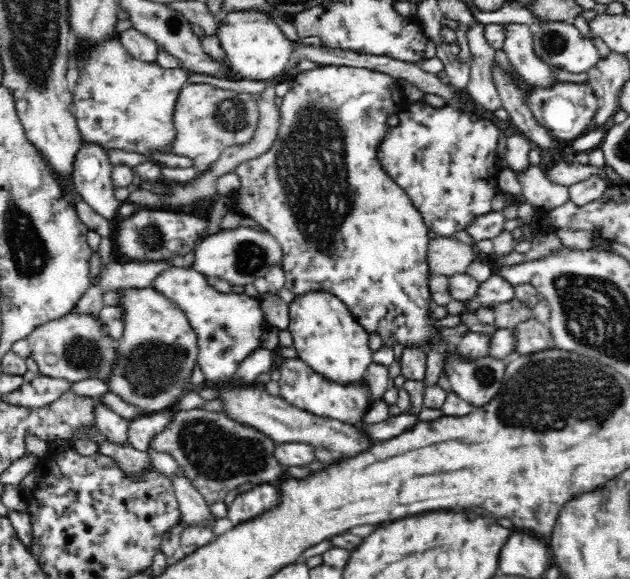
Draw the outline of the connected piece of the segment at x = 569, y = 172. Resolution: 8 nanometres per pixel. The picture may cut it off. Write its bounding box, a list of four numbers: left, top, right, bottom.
[545,160,612,186]

